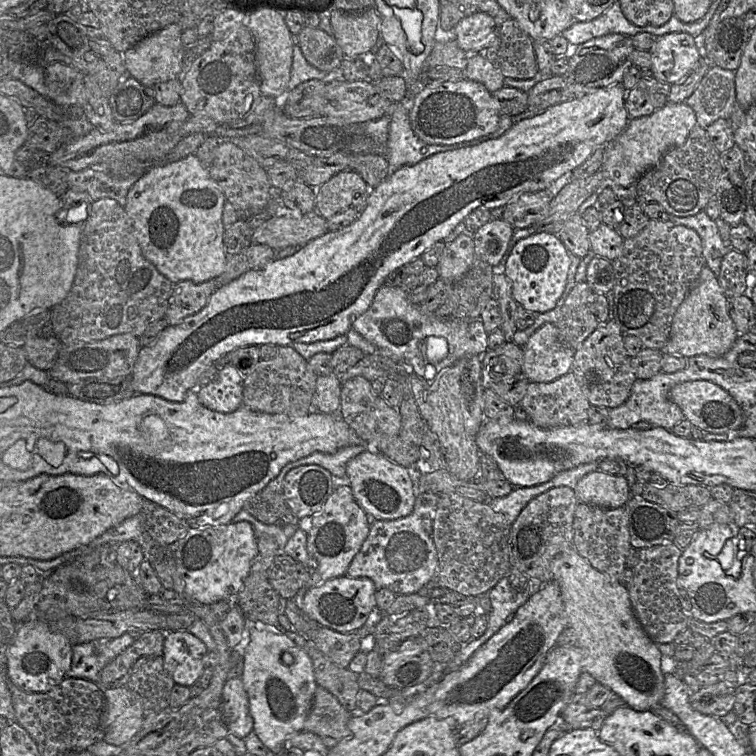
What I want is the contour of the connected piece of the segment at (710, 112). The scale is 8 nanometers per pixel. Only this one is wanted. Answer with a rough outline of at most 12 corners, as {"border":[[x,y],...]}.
{"border":[[711,66],[685,100],[699,126],[729,119],[735,71]]}

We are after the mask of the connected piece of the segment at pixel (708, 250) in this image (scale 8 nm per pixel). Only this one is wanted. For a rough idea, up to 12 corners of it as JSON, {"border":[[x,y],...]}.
{"border":[[704,210],[669,221],[697,232],[705,265],[718,277],[732,248]]}

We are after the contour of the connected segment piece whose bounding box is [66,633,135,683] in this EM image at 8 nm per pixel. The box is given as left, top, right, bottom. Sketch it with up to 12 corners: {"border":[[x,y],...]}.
{"border":[[134,641],[72,645],[66,677],[99,683],[101,670]]}

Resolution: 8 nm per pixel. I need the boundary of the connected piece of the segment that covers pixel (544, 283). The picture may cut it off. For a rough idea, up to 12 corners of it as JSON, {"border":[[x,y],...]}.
{"border":[[535,232],[514,245],[503,274],[517,304],[538,314],[566,288],[568,252]]}

